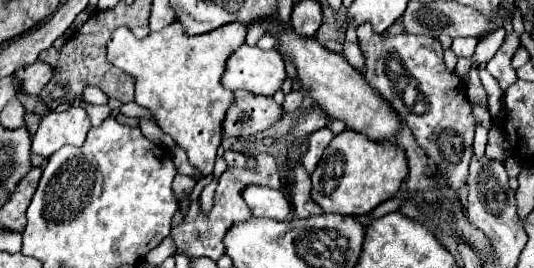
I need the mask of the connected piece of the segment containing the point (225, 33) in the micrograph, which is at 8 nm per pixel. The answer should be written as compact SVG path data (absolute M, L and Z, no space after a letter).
M176 21L170 27L158 33L150 33L144 39L136 39L128 27L118 27L108 41L108 61L136 79L134 101L156 115L158 127L186 151L190 165L194 165L202 177L210 175L214 169L216 151L222 141L222 119L226 115L228 105L232 103L232 91L220 85L220 77L224 75L224 65L230 53L240 49L244 41L246 41L246 25L240 25L238 21L234 21L232 25L222 25L220 29L214 29L204 35L188 35L182 23Z

